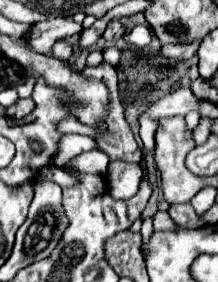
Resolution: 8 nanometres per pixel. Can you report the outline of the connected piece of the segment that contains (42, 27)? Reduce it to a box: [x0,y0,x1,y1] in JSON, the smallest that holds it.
[26,18,82,54]

